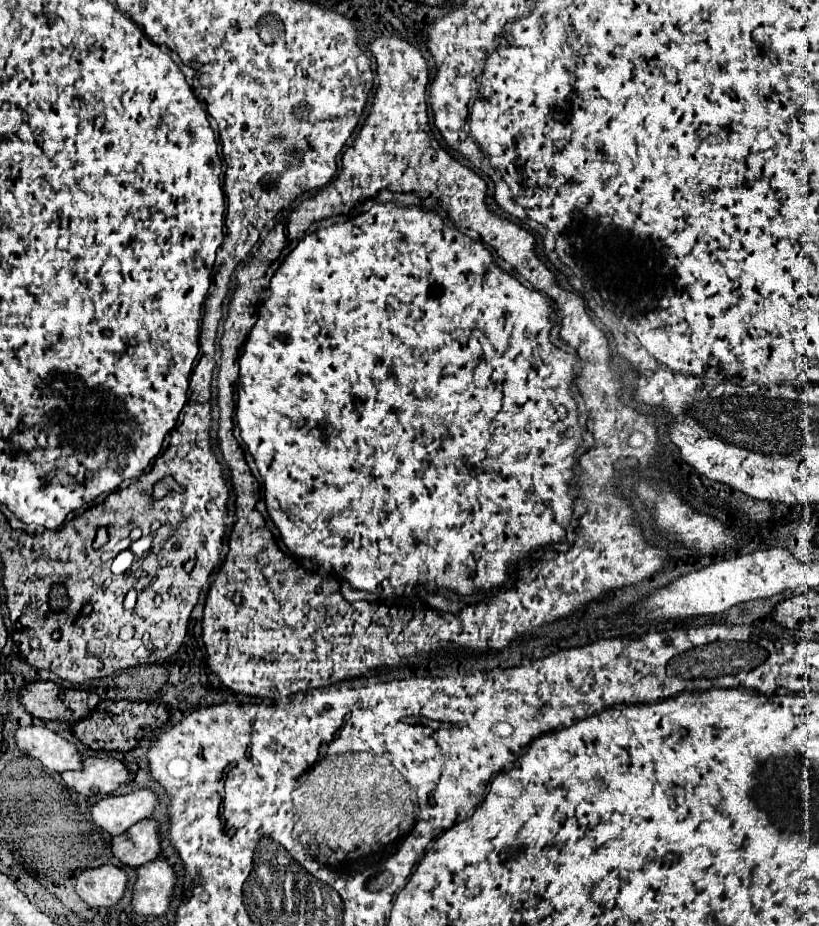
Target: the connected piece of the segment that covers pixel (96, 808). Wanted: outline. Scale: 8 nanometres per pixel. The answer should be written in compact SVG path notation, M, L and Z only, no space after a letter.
M137 789L125 795L111 795L91 807L93 821L111 835L121 835L127 827L147 819L161 805L159 797L151 789Z

